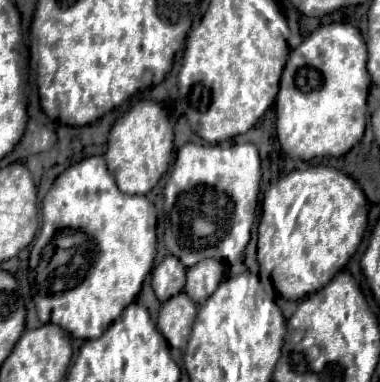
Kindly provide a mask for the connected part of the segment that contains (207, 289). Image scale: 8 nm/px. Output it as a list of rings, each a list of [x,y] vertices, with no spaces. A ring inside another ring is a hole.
[[[207,258],[201,260],[199,264],[187,268],[187,286],[185,286],[185,294],[197,302],[203,304],[219,286],[219,282],[223,280],[223,264],[215,258]]]

